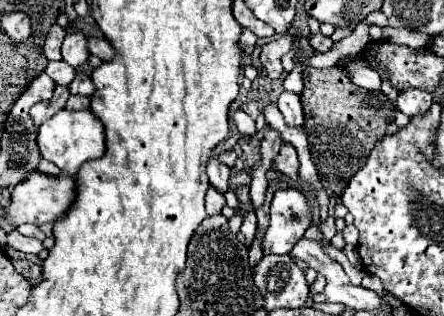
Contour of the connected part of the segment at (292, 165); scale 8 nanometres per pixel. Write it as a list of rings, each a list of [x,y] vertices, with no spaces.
[[[283,143],[277,159],[271,165],[271,169],[275,169],[281,175],[285,175],[291,183],[297,185],[299,183],[299,173],[297,173],[299,171],[299,159],[297,159],[295,147],[289,145],[289,143]]]

